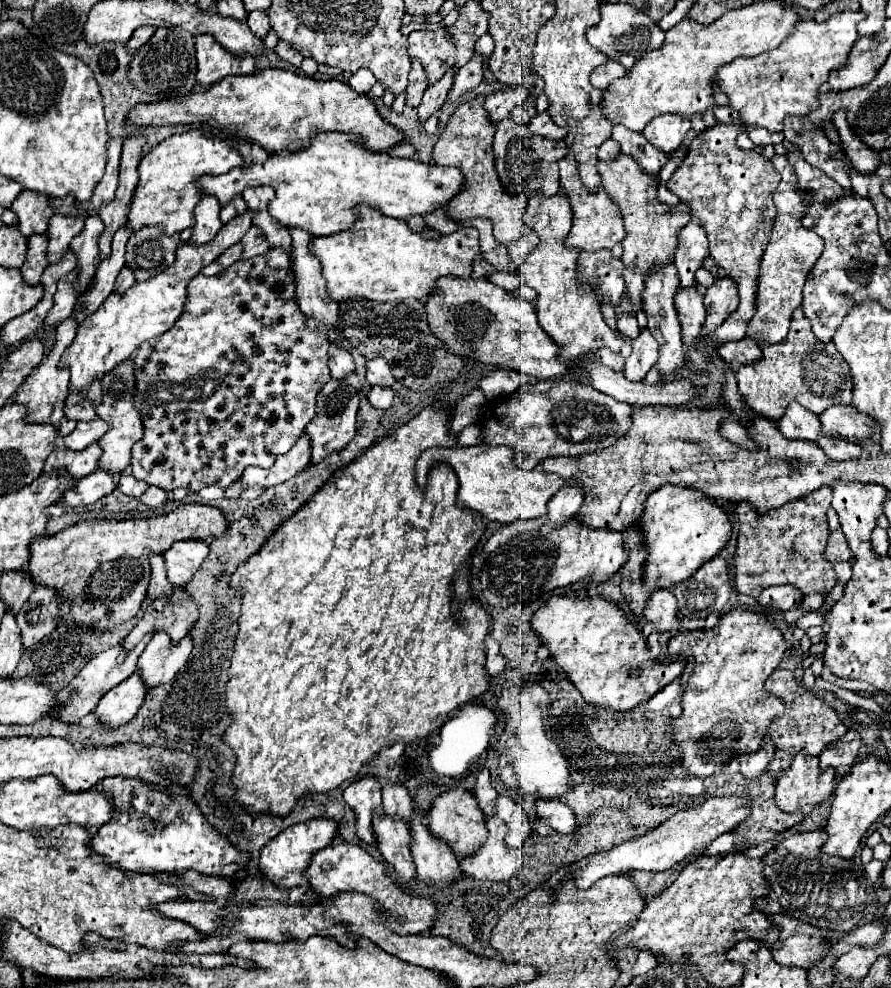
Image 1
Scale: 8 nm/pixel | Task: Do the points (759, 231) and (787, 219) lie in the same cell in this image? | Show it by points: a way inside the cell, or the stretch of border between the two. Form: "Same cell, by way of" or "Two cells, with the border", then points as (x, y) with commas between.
Two cells, with the border (755, 311), (757, 283), (763, 251), (766, 251), (777, 216), (777, 208), (772, 194), (774, 194), (781, 182), (779, 172), (774, 168), (771, 160)

